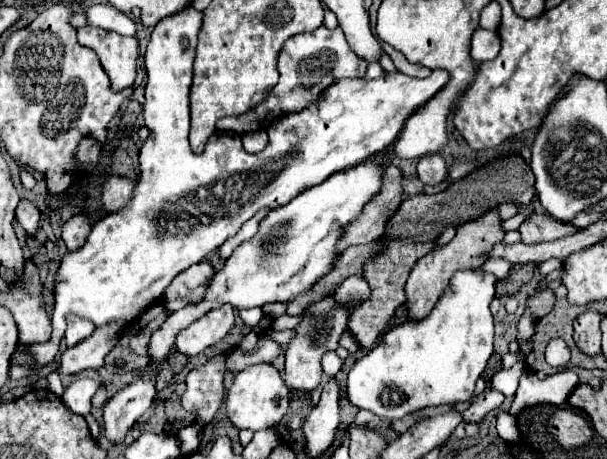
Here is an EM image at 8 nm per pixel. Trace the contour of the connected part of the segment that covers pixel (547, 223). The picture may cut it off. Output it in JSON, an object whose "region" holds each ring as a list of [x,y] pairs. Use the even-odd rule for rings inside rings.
{"region":[[[531,213],[519,225],[517,231],[521,235],[521,243],[525,243],[525,245],[537,245],[537,243],[569,237],[569,235],[581,231],[581,229],[575,227],[575,225],[571,225],[571,223],[569,225],[561,225],[553,217],[549,217],[547,213]]]}

